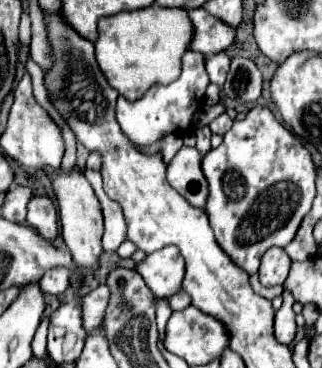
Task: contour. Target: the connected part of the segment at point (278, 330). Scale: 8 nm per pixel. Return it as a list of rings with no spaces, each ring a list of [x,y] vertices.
[[[285,290],[283,292],[283,306],[275,314],[275,336],[283,344],[291,344],[297,334],[297,324],[295,324],[295,314],[293,314],[293,296]]]

